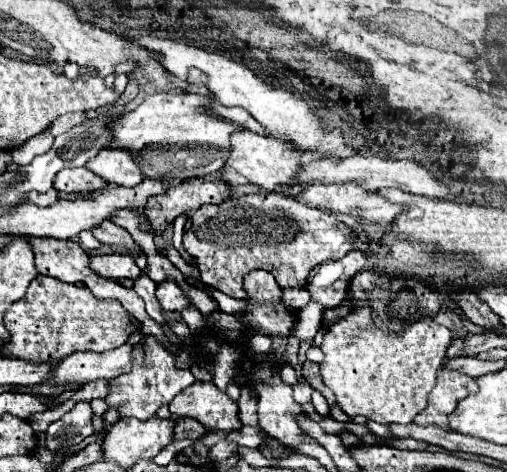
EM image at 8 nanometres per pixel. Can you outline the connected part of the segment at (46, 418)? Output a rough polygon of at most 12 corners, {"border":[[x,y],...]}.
{"border":[[69,399],[53,409],[35,413],[29,420],[35,433],[44,433],[51,423],[70,411]]}

